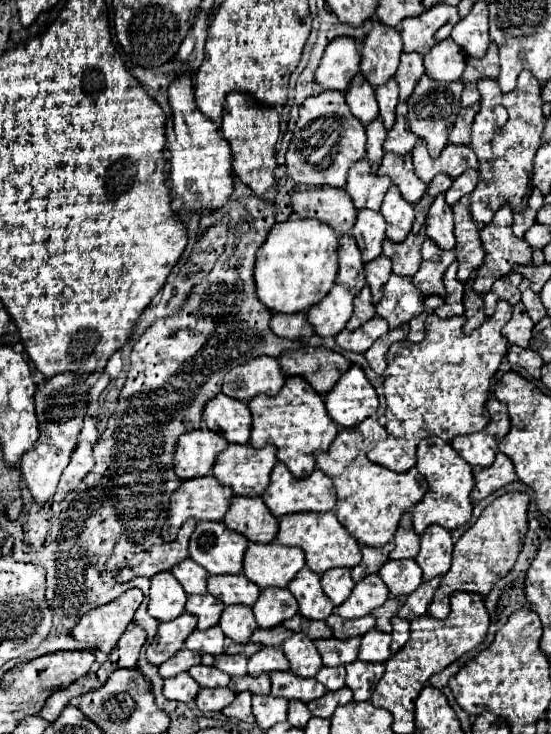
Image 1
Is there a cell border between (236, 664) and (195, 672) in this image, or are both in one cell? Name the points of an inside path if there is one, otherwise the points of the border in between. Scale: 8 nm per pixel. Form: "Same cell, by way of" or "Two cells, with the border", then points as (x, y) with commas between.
Two cells, with the border (201, 664), (216, 667), (217, 669), (220, 669), (221, 671), (225, 671), (225, 673), (228, 673), (231, 677)

